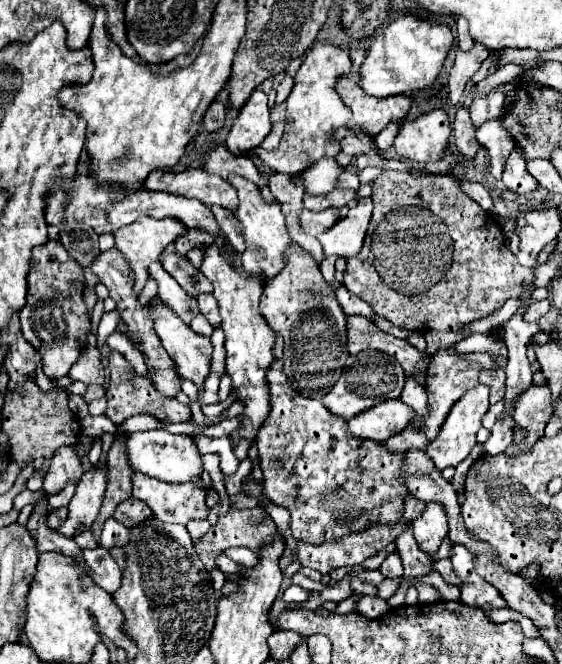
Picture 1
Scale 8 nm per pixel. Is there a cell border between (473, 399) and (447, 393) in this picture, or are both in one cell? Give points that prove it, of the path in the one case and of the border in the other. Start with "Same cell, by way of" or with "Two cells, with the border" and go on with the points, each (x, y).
Two cells, with the border (433, 446), (435, 441), (439, 439), (440, 430), (443, 429), (444, 422), (452, 406), (468, 390), (476, 387), (479, 383)

